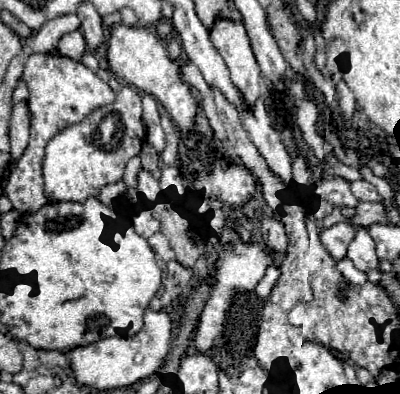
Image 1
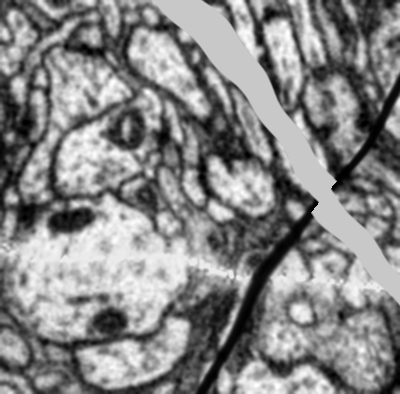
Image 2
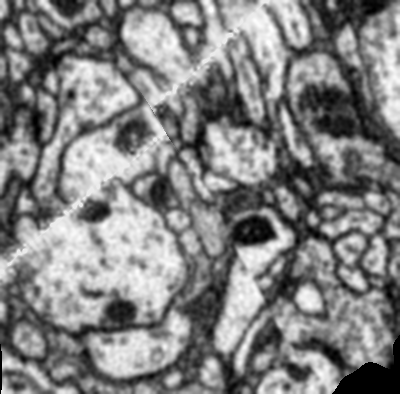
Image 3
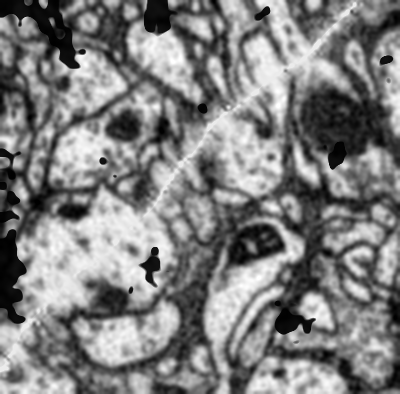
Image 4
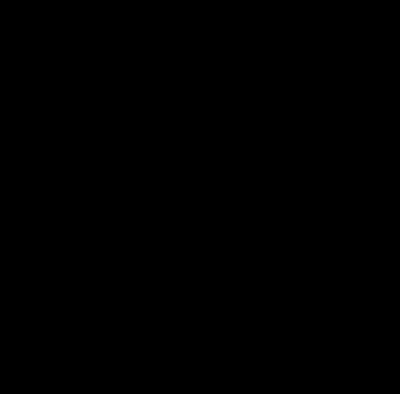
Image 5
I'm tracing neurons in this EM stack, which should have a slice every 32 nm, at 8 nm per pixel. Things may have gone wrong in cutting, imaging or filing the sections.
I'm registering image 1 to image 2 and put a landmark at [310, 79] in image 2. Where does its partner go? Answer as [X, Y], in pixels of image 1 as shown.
[268, 85]

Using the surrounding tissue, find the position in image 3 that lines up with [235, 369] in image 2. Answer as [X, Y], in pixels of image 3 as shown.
[256, 379]

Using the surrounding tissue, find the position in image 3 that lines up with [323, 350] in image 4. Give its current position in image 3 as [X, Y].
[316, 338]

